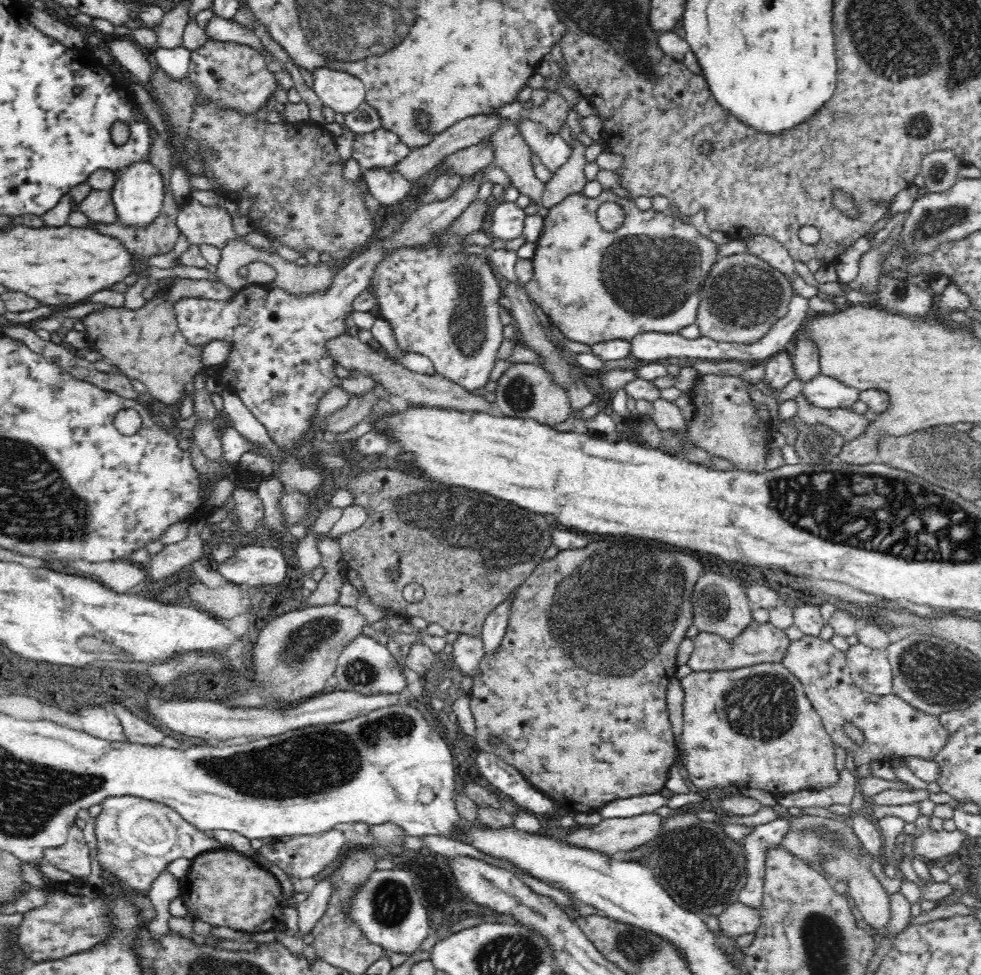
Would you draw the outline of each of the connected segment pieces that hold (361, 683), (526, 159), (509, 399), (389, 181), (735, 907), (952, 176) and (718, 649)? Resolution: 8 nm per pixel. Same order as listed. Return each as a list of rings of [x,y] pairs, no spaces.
[[[358,635],[351,644],[348,644],[340,654],[337,669],[334,672],[338,680],[338,688],[351,690],[358,694],[398,694],[408,695],[406,692],[406,677],[400,669],[401,665],[388,651],[387,646],[382,646],[370,636]]]
[[[512,120],[501,121],[501,128],[484,142],[491,142],[495,162],[510,177],[513,186],[531,198],[531,202],[541,204],[544,183],[534,172],[532,152]]]
[[[516,363],[502,374],[497,383],[494,406],[496,413],[501,416],[532,419],[548,426],[556,426],[568,419],[572,412],[567,390],[557,384],[542,365]]]
[[[384,167],[363,170],[369,192],[378,200],[381,208],[398,206],[414,192],[415,182],[408,181],[398,172],[385,170]]]
[[[730,904],[718,915],[719,929],[728,937],[736,938],[742,934],[755,933],[760,926],[760,911],[742,904]]]
[[[951,150],[930,152],[922,160],[919,183],[925,185],[929,193],[944,192],[957,183],[956,176],[962,164]]]
[[[755,620],[734,638],[734,641],[726,641],[718,634],[700,633],[694,636],[694,652],[687,665],[693,671],[720,671],[742,669],[746,666],[755,666],[765,663],[782,663],[784,656],[792,641],[786,636],[786,632],[774,627],[771,622],[759,624]]]

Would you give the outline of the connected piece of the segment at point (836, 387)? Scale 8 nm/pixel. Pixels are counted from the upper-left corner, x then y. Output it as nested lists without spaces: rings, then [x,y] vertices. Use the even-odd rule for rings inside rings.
[[[822,374],[803,384],[804,389],[801,394],[816,408],[849,409],[859,399],[859,389],[848,387],[834,378]]]

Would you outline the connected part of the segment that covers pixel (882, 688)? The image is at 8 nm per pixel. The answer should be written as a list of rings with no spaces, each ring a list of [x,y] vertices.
[[[859,643],[850,646],[845,656],[854,684],[878,696],[892,694],[893,676],[886,650]]]

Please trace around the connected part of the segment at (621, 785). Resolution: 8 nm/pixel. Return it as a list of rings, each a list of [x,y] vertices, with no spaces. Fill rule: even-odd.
[[[616,536],[618,538],[618,544],[616,542],[608,542],[608,540],[602,540],[602,542],[590,542],[588,546],[584,548],[574,548],[561,550],[555,557],[546,561],[541,561],[540,564],[531,572],[530,577],[517,587],[515,591],[516,596],[512,600],[510,606],[510,616],[508,616],[508,624],[506,634],[502,638],[503,642],[500,649],[494,655],[486,655],[479,665],[481,668],[481,675],[472,676],[472,686],[470,688],[470,709],[476,722],[476,732],[472,741],[473,748],[483,750],[484,752],[491,752],[498,758],[501,758],[506,764],[512,765],[512,767],[518,769],[523,773],[523,777],[530,781],[541,793],[550,797],[558,806],[566,810],[568,813],[588,813],[594,812],[599,808],[602,808],[607,802],[612,802],[617,798],[630,798],[632,796],[642,796],[642,794],[658,794],[665,788],[665,782],[668,778],[668,771],[670,767],[675,763],[678,758],[678,742],[674,741],[673,729],[670,723],[668,709],[666,708],[666,694],[669,682],[675,679],[677,669],[677,653],[678,648],[683,639],[686,637],[687,629],[693,625],[693,603],[691,602],[692,592],[694,586],[700,578],[702,572],[702,564],[698,560],[692,562],[692,558],[688,558],[686,554],[680,554],[680,552],[674,552],[674,550],[666,550],[666,548],[660,548],[656,540],[642,540],[642,538],[630,538],[630,536]],[[490,736],[497,736],[500,738],[501,745],[490,745]]]

